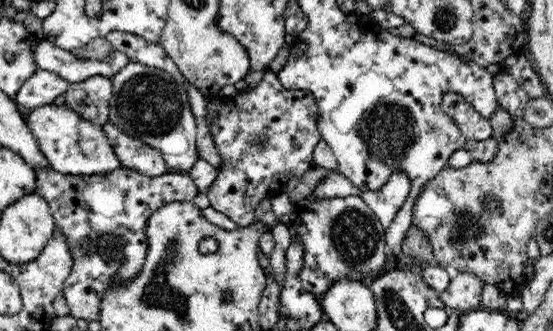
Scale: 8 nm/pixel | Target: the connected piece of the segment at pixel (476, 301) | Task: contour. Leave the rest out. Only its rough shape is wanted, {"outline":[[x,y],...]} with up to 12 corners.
{"outline":[[453,273],[438,293],[456,314],[475,311],[483,282],[473,273]]}

